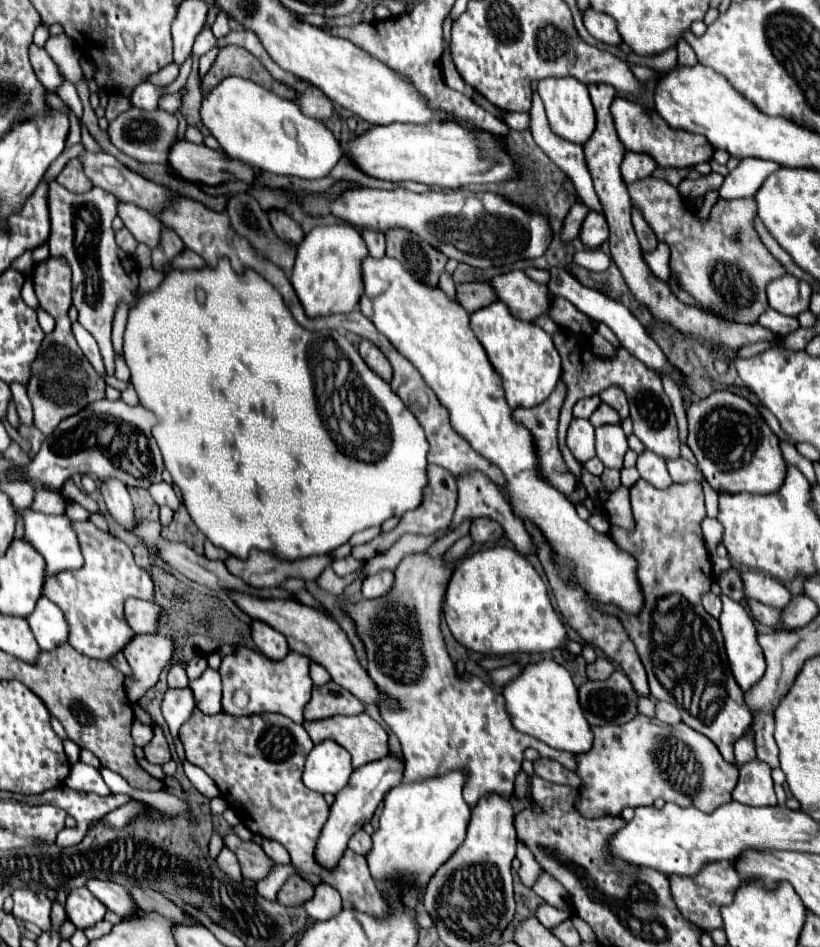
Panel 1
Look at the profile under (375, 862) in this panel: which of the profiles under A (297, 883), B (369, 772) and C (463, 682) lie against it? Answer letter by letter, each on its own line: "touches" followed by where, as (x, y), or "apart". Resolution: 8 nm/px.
A: apart
B: touches (390, 789)
C: touches (443, 774)

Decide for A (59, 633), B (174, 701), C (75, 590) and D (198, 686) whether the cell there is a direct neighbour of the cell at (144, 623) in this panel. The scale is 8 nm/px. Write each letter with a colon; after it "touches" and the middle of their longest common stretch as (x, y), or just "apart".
A: apart
B: apart
C: touches (123, 614)
D: apart

